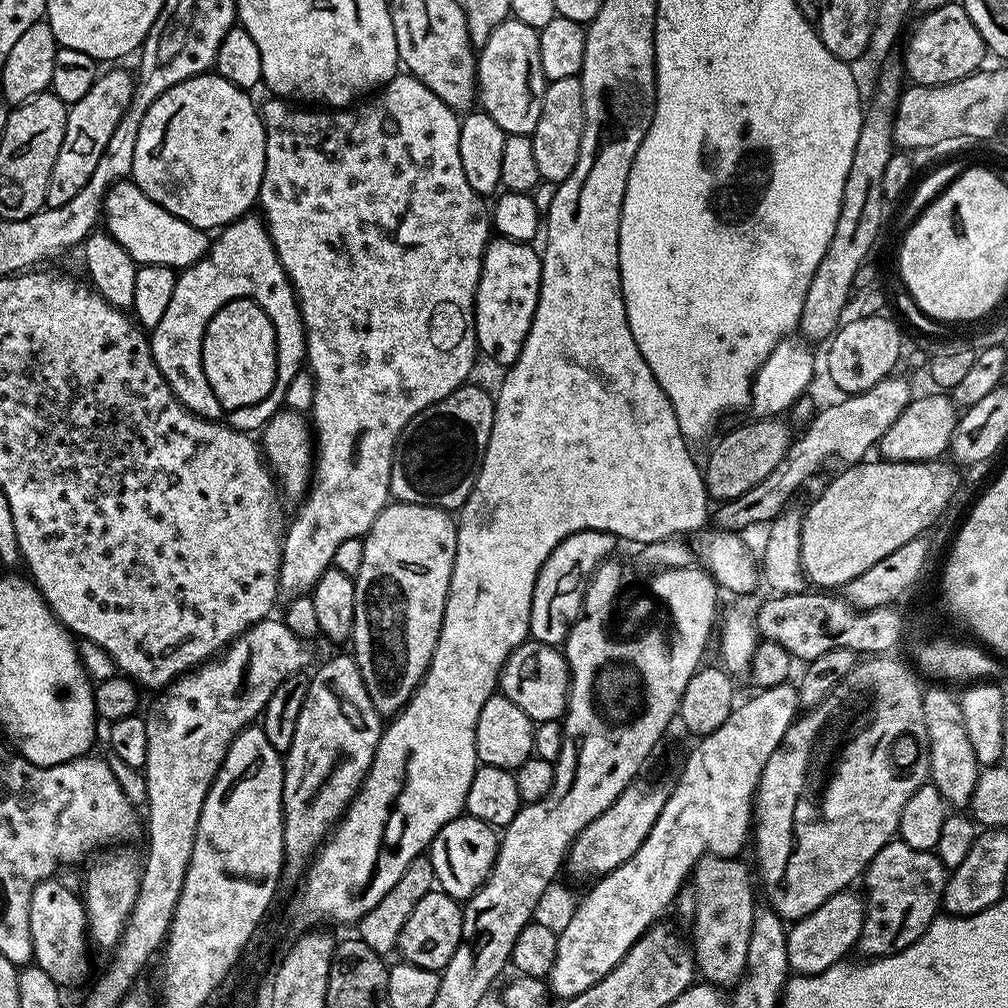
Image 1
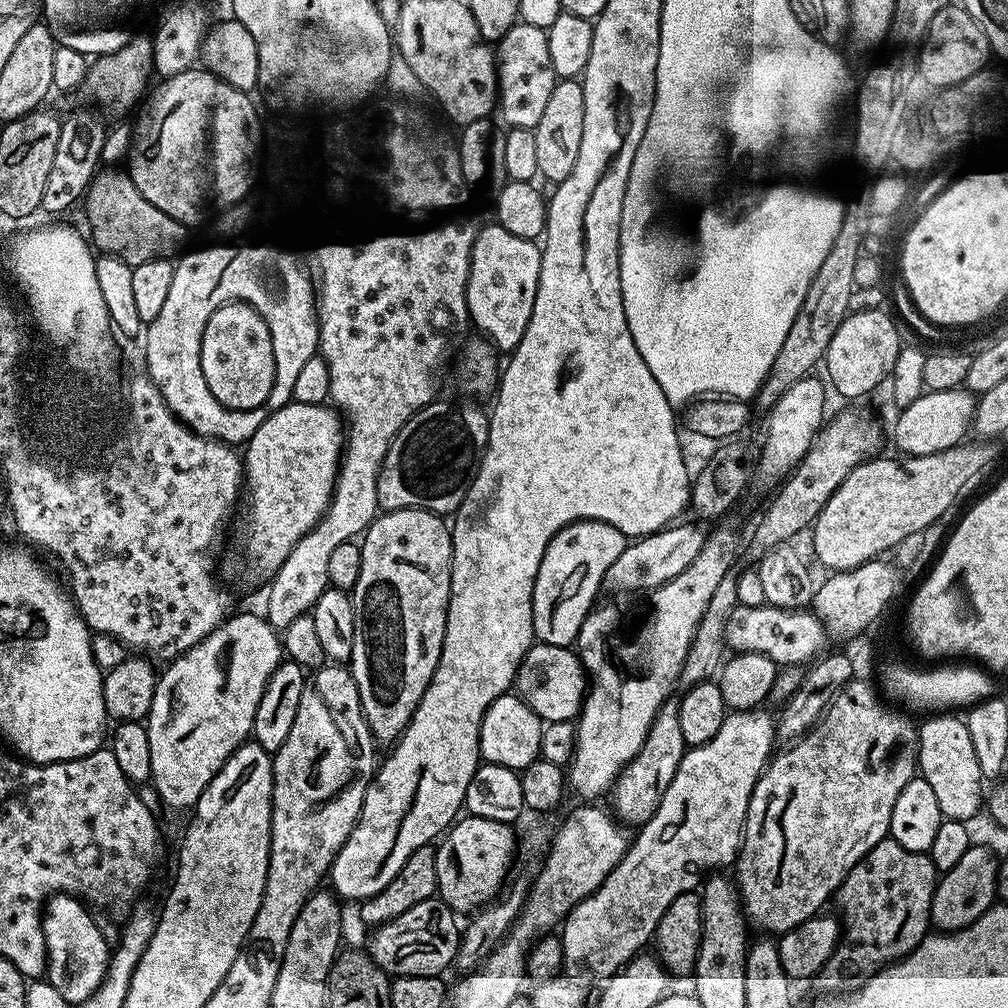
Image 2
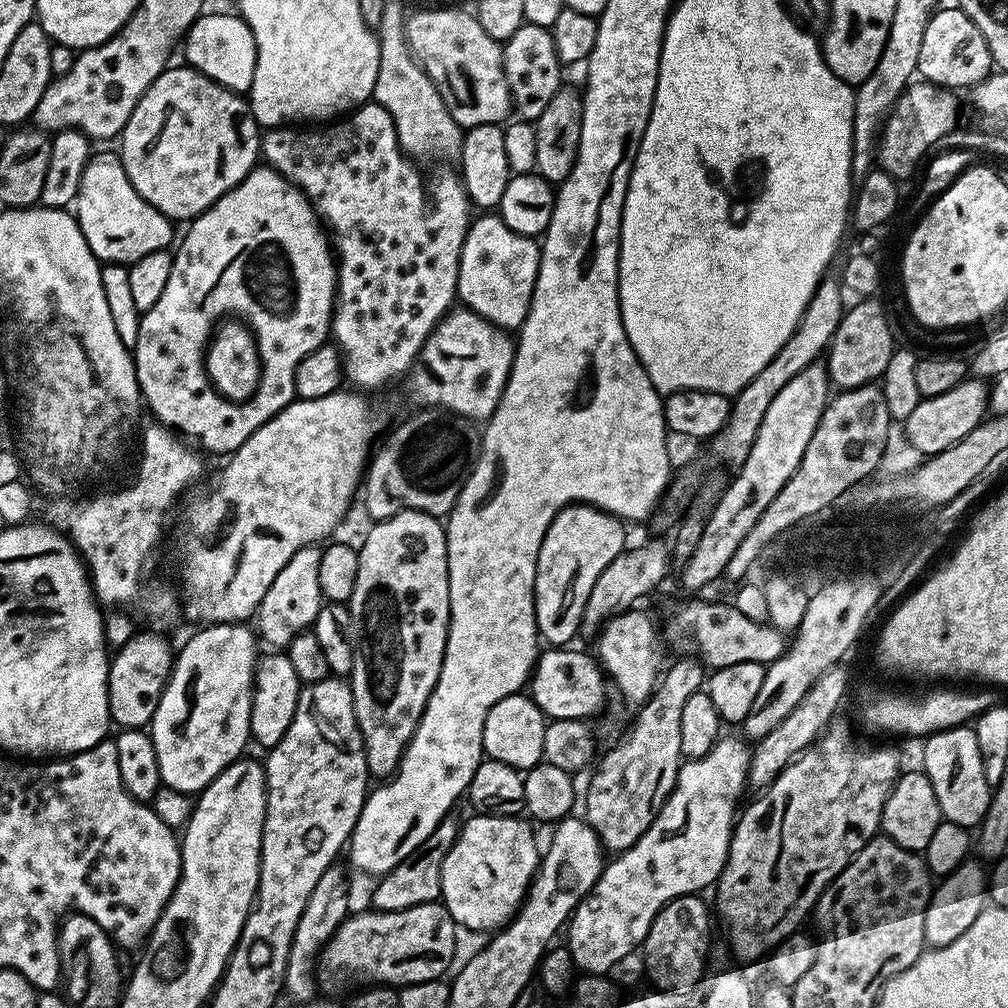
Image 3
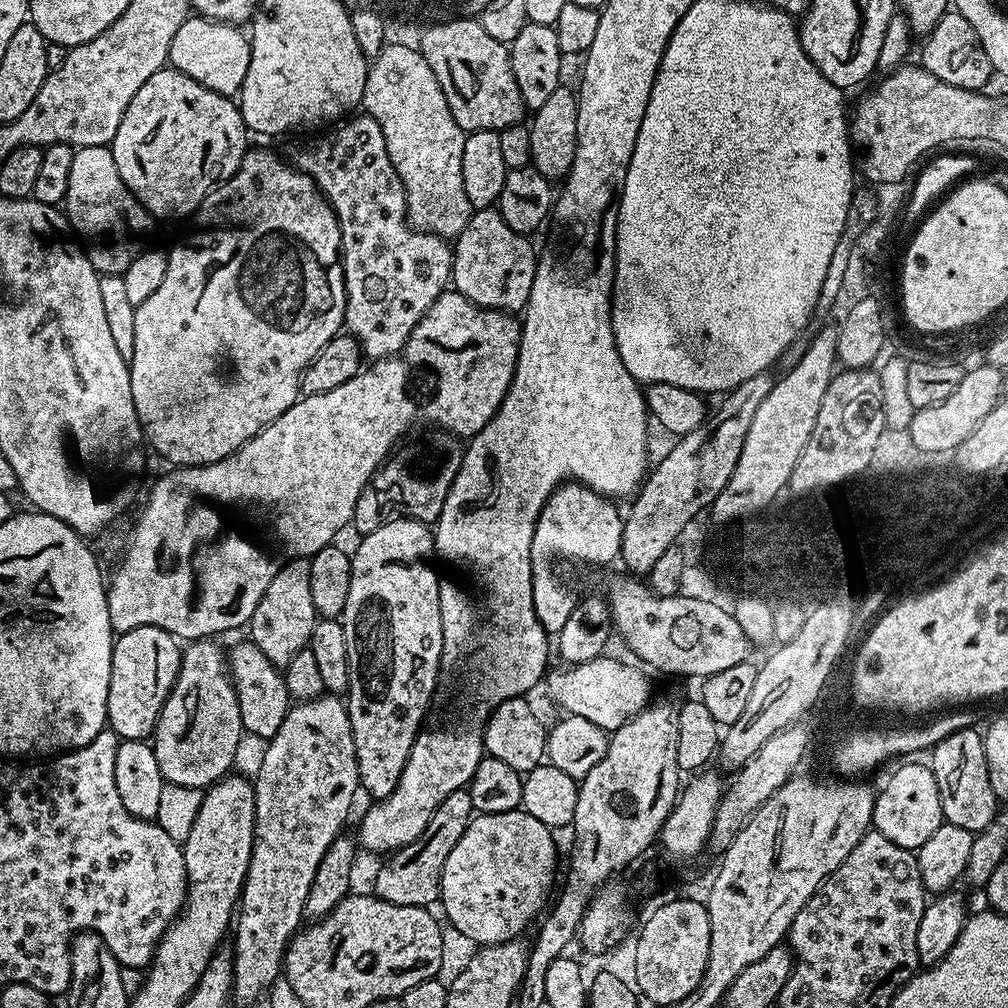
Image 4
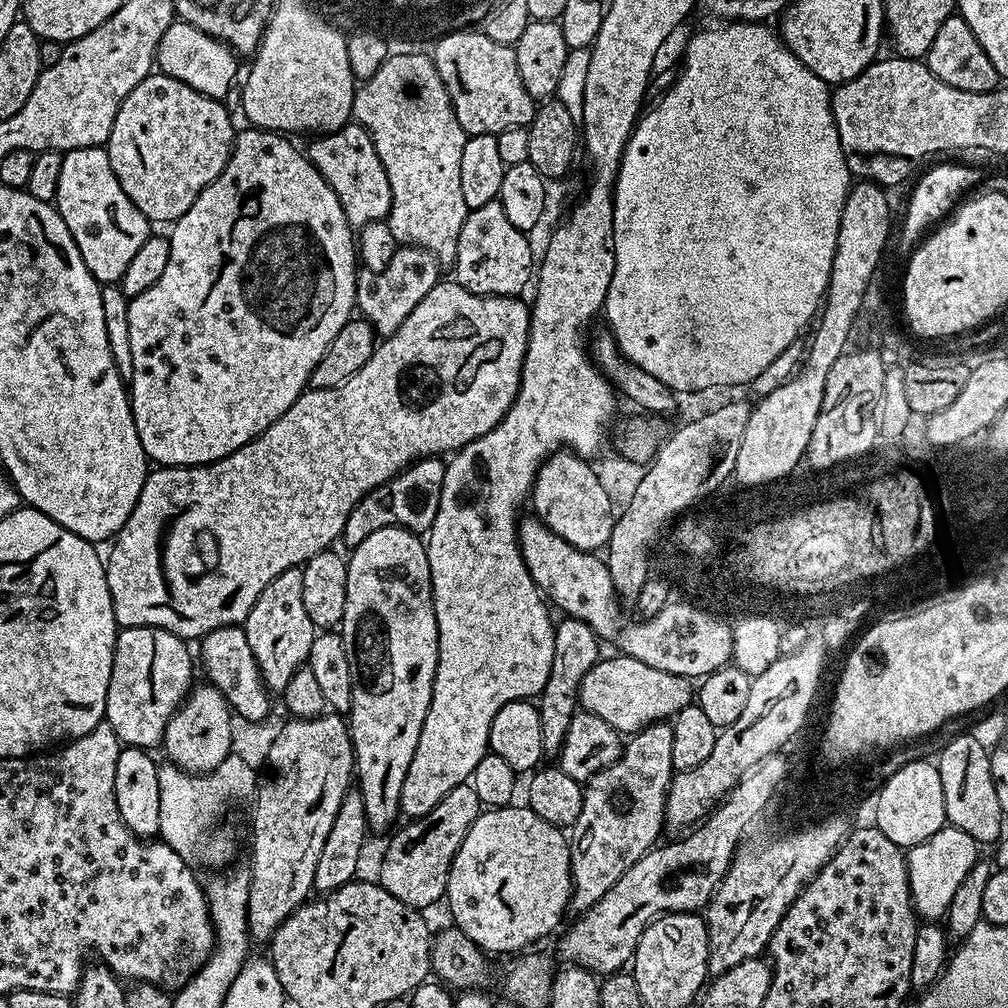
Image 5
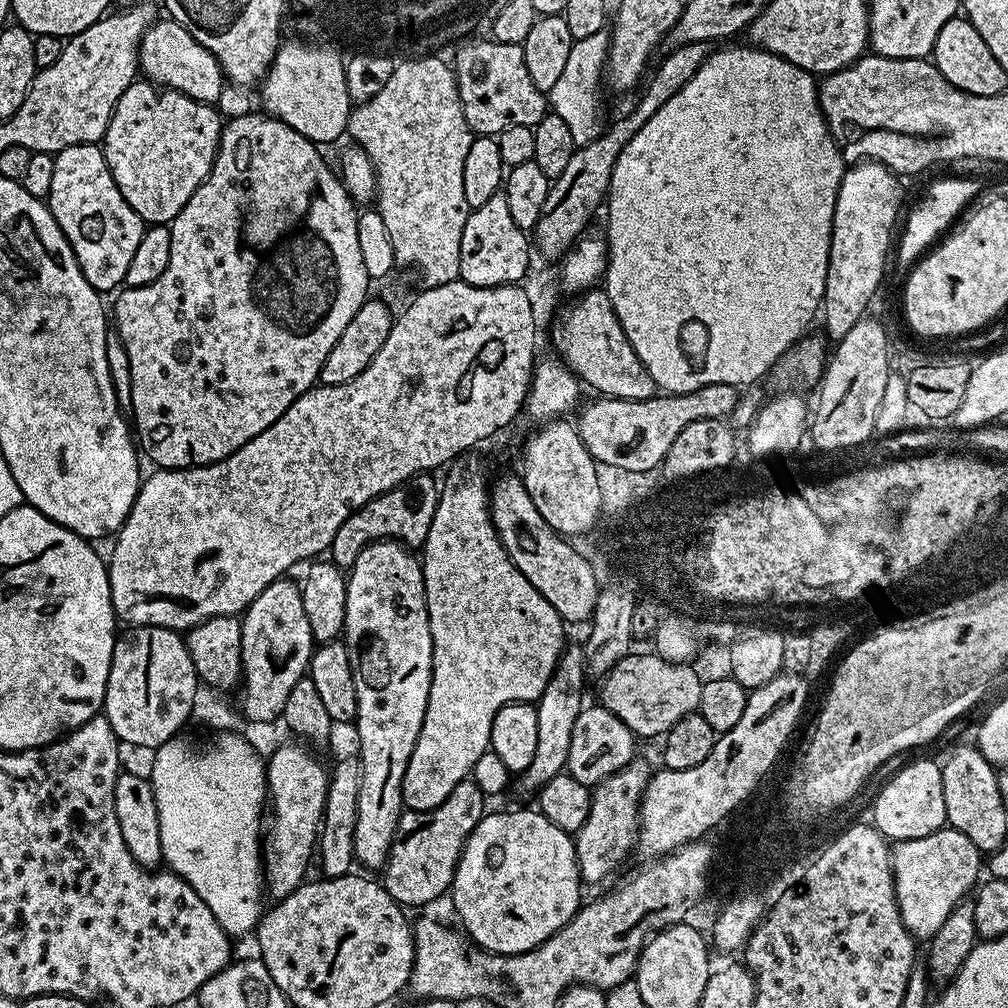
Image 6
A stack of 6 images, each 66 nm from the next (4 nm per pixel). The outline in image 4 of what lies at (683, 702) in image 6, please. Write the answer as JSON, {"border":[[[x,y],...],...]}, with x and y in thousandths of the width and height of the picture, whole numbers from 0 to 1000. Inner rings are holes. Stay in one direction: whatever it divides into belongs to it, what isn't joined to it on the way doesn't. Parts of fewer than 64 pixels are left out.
{"border":[[[598,649],[587,656],[561,662],[560,668],[545,666],[542,671],[549,696],[557,698],[563,709],[581,712],[604,728],[629,713],[648,693],[647,679],[642,671],[644,668],[630,658],[618,659],[605,650]]]}

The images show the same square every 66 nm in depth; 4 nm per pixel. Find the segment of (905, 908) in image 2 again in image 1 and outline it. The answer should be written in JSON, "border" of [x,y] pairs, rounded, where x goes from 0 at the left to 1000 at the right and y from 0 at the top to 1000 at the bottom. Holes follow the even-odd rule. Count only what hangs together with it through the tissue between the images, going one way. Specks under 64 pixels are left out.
{"border":[[[892,831],[875,839],[855,870],[859,892],[852,943],[857,943],[861,950],[886,948],[911,935],[934,904],[940,867],[941,862],[929,850],[928,844],[907,843],[907,839],[899,839]]]}

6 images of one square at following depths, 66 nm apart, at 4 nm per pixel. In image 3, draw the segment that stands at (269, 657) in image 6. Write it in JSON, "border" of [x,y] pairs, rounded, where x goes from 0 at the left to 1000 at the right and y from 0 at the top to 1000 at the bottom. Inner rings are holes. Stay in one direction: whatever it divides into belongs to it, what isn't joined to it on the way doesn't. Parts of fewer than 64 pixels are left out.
{"border":[[[311,542],[296,546],[280,565],[276,565],[276,573],[268,577],[268,585],[264,585],[264,593],[260,593],[252,612],[252,623],[257,634],[262,635],[274,645],[285,644],[286,638],[297,627],[307,626],[313,620],[319,602],[319,592],[315,581],[315,558],[318,545]]]}

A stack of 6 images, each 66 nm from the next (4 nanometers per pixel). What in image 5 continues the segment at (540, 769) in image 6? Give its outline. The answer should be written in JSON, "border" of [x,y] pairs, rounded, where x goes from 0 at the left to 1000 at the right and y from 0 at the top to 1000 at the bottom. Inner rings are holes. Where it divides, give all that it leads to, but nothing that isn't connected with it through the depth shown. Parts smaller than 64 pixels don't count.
{"border":[[[559,612],[551,620],[550,656],[547,658],[546,673],[543,674],[533,697],[535,715],[538,716],[538,736],[543,751],[553,751],[565,716],[573,705],[573,693],[577,673],[595,654],[595,634],[583,619],[575,614]]]}

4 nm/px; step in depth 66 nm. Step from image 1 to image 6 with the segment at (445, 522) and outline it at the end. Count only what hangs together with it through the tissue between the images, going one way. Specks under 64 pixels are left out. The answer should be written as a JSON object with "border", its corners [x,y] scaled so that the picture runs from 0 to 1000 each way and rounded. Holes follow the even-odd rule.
{"border":[[[373,536],[369,540],[363,541],[355,550],[355,554],[349,559],[347,566],[344,568],[345,588],[343,589],[343,617],[339,628],[339,637],[345,646],[347,661],[349,662],[349,672],[353,682],[353,691],[355,700],[353,701],[353,712],[351,723],[353,730],[357,733],[357,743],[355,749],[359,760],[359,784],[355,784],[355,808],[353,809],[353,818],[351,819],[351,843],[353,853],[361,856],[365,861],[380,862],[385,853],[385,844],[389,838],[389,832],[393,826],[393,820],[397,814],[397,807],[402,805],[401,797],[401,769],[403,760],[407,760],[407,748],[411,748],[411,740],[415,736],[415,728],[419,724],[419,716],[423,708],[423,700],[427,692],[427,677],[429,676],[429,630],[427,629],[427,613],[423,605],[423,589],[421,588],[421,565],[416,555],[408,552],[406,545],[398,540],[396,536]]]}

